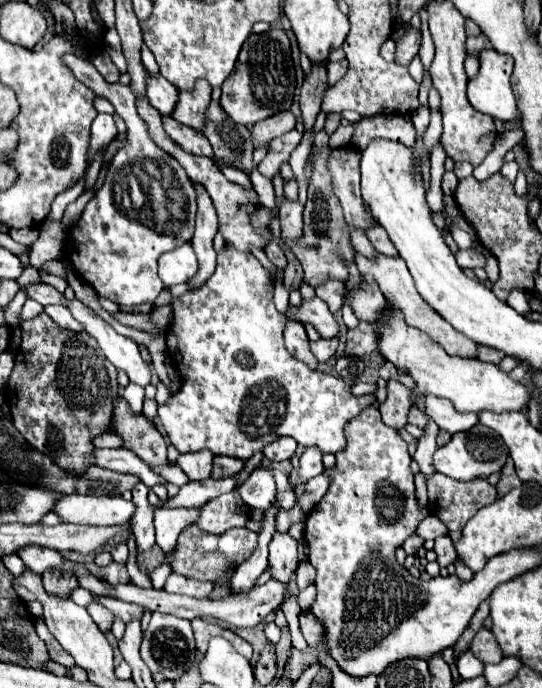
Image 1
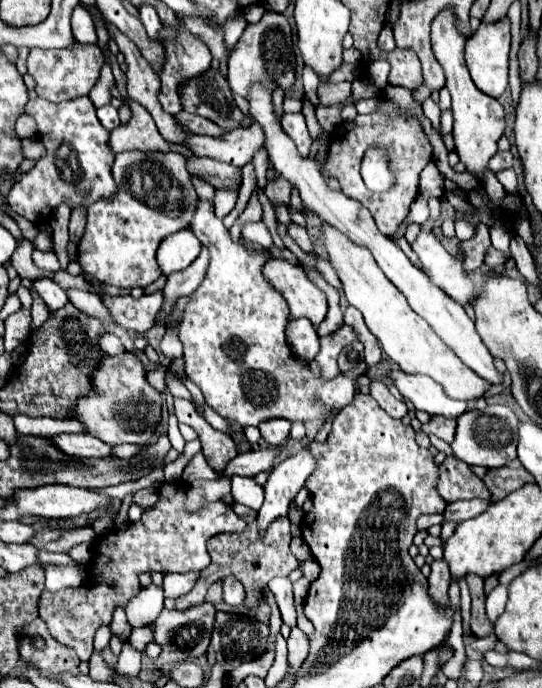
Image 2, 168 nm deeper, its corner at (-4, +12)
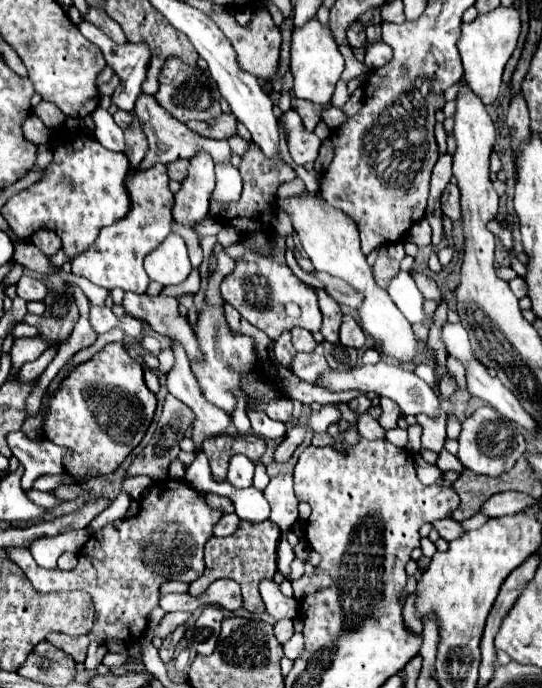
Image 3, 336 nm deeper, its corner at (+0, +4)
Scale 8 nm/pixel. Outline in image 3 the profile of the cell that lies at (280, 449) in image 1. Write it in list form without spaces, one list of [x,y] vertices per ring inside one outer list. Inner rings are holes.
[[[249,410],[247,412],[249,420],[251,420],[251,428],[253,428],[253,434],[261,436],[261,438],[271,438],[271,440],[277,440],[277,438],[283,438],[287,428],[283,422],[277,422],[277,420],[271,420],[263,410]]]

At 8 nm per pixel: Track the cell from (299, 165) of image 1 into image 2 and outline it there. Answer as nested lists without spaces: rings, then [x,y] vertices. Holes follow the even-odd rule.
[[[304,66],[302,72],[302,80],[304,85],[305,95],[309,98],[310,102],[318,107],[319,99],[317,96],[317,88],[320,83],[320,77],[308,66]]]

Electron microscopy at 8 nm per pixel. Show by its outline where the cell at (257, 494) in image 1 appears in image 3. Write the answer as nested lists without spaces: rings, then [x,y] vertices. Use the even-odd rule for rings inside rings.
[[[257,464],[255,466],[255,478],[253,478],[253,486],[257,488],[257,490],[265,490],[267,488],[267,484],[269,484],[269,476],[267,476],[267,472],[265,472],[265,466],[263,464]]]

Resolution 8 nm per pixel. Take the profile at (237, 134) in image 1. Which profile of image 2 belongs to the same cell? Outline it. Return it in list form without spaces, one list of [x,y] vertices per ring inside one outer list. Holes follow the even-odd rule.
[[[215,70],[197,76],[197,80],[189,80],[189,84],[181,88],[181,100],[185,112],[209,118],[221,126],[223,132],[231,132],[243,124],[243,112],[235,104],[227,80]]]

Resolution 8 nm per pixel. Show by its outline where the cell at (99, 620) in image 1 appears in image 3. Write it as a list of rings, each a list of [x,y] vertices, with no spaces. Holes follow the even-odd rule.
[[[91,642],[91,646],[89,646],[89,650],[87,650],[87,660],[85,660],[85,668],[87,670],[95,670],[99,664],[101,664],[101,660],[103,660],[103,656],[107,654],[107,646],[105,644],[101,644],[101,642]]]

